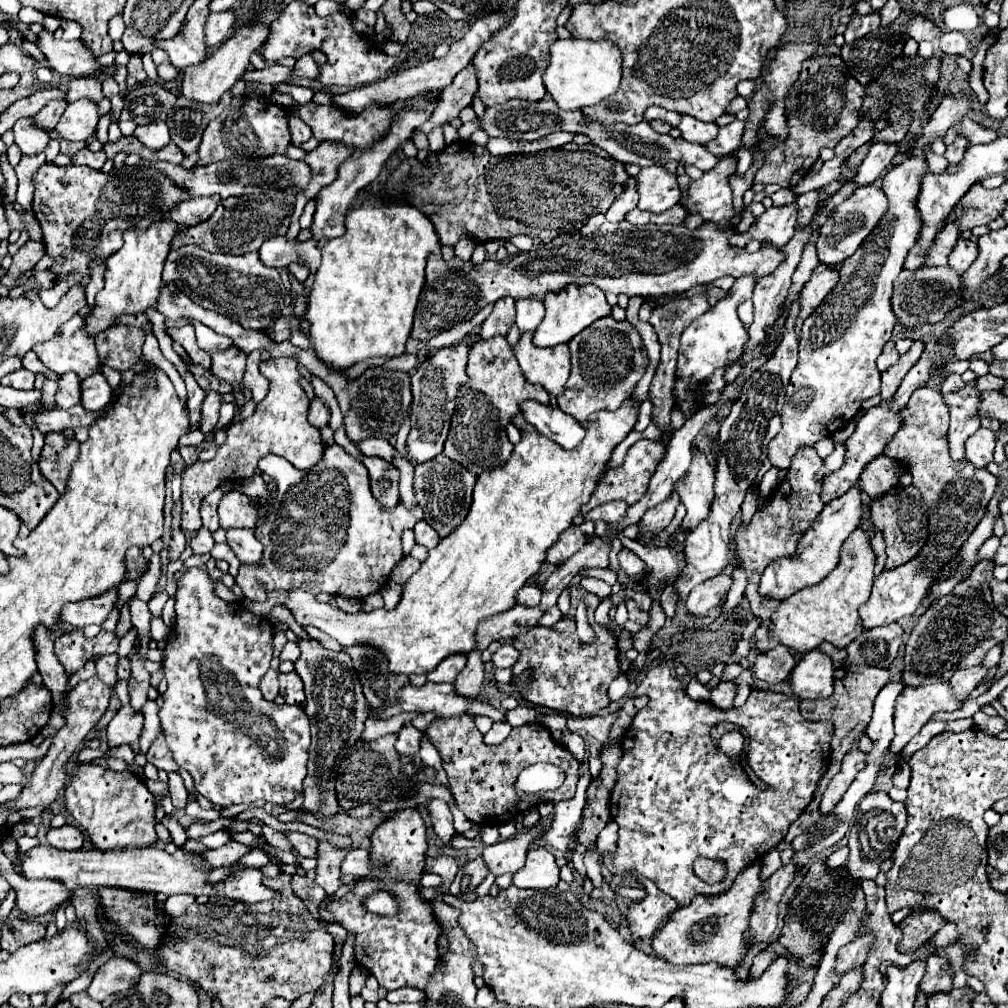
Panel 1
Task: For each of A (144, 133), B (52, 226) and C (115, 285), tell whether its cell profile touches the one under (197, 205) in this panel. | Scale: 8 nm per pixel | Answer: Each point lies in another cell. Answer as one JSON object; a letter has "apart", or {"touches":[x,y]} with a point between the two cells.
{"A":"apart","B":{"touches":[178,202]},"C":{"touches":[173,220]}}

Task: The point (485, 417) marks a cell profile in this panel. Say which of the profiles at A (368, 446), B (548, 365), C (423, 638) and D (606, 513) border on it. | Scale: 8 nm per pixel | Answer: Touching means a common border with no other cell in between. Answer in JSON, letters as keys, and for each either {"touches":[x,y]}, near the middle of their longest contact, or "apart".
{"A":"apart","B":{"touches":[525,376]},"C":{"touches":[499,464]},"D":"apart"}

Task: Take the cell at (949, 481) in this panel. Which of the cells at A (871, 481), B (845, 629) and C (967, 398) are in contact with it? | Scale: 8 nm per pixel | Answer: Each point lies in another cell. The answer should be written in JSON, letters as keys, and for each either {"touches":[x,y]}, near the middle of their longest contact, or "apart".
{"A":{"touches":[888,457]},"B":{"touches":[864,603]},"C":{"touches":[947,432]}}

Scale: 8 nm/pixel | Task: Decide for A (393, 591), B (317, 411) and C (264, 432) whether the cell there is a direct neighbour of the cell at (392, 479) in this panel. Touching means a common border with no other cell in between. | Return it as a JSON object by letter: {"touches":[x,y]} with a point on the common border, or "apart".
{"A":"apart","B":"apart","C":"apart"}

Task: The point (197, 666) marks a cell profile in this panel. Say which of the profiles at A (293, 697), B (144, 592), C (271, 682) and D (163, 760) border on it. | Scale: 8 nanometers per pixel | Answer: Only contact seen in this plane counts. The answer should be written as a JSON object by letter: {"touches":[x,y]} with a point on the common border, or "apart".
{"A":{"touches":[294,705]},"B":"apart","C":{"touches":[260,689]},"D":{"touches":[170,750]}}

